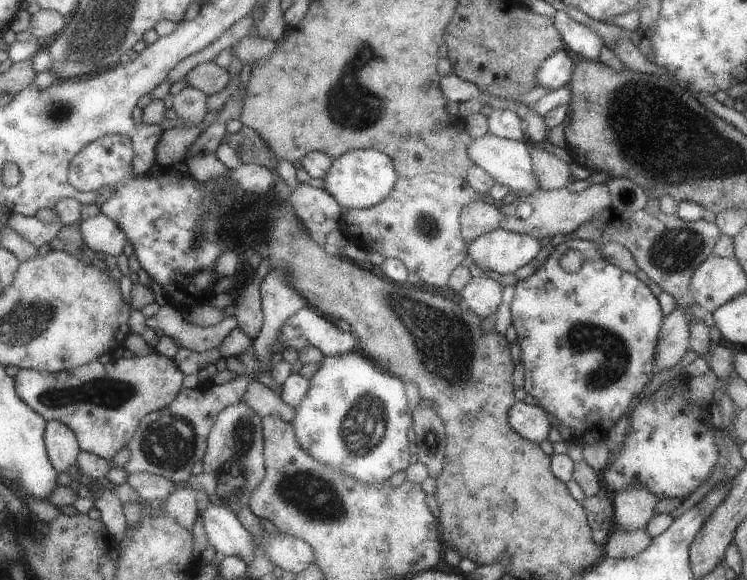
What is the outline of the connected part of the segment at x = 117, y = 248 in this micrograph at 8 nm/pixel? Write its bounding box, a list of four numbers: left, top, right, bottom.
[81,212,131,257]

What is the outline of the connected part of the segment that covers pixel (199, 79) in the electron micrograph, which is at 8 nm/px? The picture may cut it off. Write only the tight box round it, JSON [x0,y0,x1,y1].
[188,60,232,95]

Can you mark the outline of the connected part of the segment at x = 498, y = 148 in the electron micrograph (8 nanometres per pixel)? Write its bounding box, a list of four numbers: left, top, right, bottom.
[467,133,542,197]

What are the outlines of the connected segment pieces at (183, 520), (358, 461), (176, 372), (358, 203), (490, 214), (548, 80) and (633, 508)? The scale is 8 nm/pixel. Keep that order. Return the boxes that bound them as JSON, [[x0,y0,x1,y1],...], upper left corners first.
[[166,487,201,530],[289,347,413,484],[16,350,186,460],[323,149,398,209],[460,201,501,245],[537,51,573,89],[610,485,658,531]]

